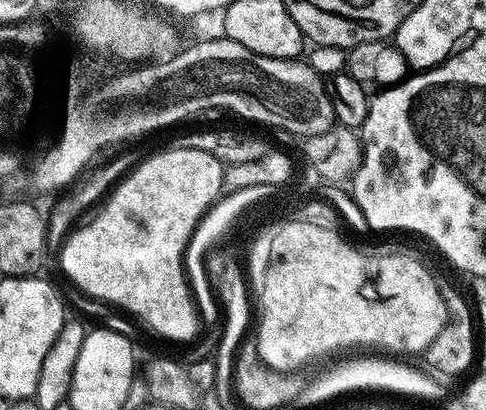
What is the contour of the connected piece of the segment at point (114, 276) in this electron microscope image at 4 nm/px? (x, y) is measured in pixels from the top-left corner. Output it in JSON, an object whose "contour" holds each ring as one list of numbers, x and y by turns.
{"contour":[[167,147,163,153,154,153,147,161,142,161,133,166,113,186,112,192,105,198,106,206,91,219,87,225,79,224,62,242,60,256,62,256,62,269,87,293,90,297,99,297,102,301,111,301,114,305,119,305,122,309,127,309,130,313,135,313,144,324,150,329,155,329,162,337,167,337,170,341,190,341,198,333,200,328,200,318,198,308,194,302,194,294,191,293,190,282,187,280,186,249,189,247,190,237,194,233,199,221,220,197,223,196,223,170,224,165,218,161,216,156,210,155,206,151,200,150,176,150,173,147]]}

